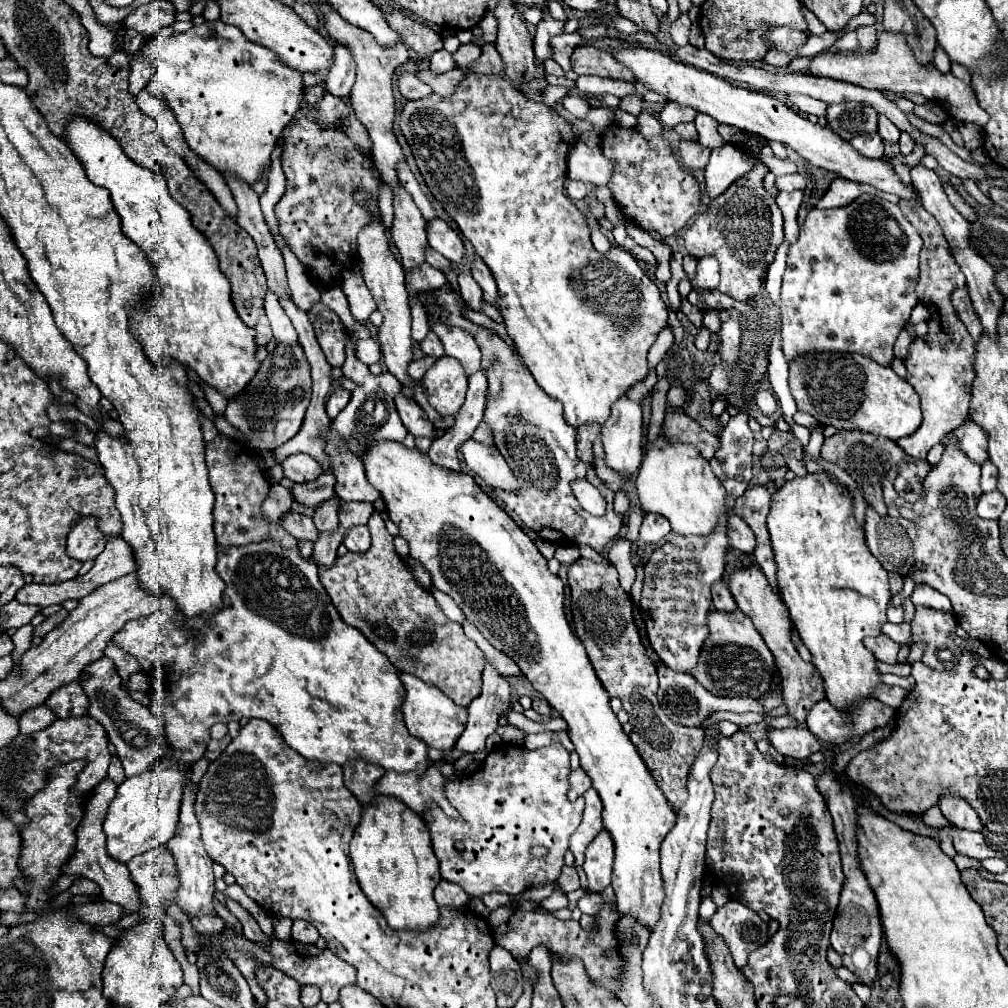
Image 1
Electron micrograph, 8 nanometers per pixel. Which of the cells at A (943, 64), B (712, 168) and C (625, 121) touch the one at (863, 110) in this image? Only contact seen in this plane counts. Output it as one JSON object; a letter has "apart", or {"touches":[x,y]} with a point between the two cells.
{"A":"apart","B":"apart","C":"apart"}

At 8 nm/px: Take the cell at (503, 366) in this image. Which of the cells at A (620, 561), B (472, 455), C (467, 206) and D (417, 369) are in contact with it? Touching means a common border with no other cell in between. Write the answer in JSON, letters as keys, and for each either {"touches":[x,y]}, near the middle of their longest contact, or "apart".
{"A":{"touches":[610,545]},"B":{"touches":[509,468]},"C":{"touches":[544,390]},"D":"apart"}

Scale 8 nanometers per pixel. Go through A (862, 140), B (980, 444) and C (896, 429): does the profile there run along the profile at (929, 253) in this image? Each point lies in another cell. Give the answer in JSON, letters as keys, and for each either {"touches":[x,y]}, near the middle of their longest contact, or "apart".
{"A":"apart","B":{"touches":[957,427]},"C":{"touches":[920,409]}}

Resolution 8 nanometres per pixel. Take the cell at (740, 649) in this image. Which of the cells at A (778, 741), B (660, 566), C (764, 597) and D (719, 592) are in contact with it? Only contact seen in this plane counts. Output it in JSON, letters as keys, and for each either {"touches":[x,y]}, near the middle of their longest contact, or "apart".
{"A":"apart","B":{"touches":[703,643]},"C":{"touches":[763,640]},"D":{"touches":[725,611]}}

